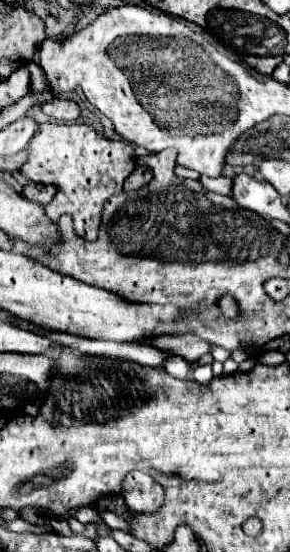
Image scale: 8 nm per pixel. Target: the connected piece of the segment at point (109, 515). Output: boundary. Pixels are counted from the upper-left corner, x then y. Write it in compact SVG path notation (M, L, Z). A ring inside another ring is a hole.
M101 511L99 513L103 522L112 529L118 529L123 532L129 532L129 524L123 517L119 517L116 513L111 511Z

